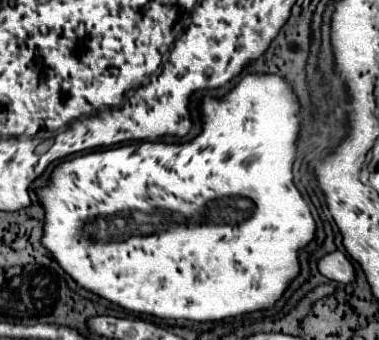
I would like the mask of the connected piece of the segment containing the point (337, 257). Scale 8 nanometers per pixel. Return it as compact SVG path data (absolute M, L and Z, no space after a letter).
M338 250L326 254L318 260L318 272L322 276L326 276L328 280L342 282L342 284L350 284L354 280L354 268L352 268L350 260Z

